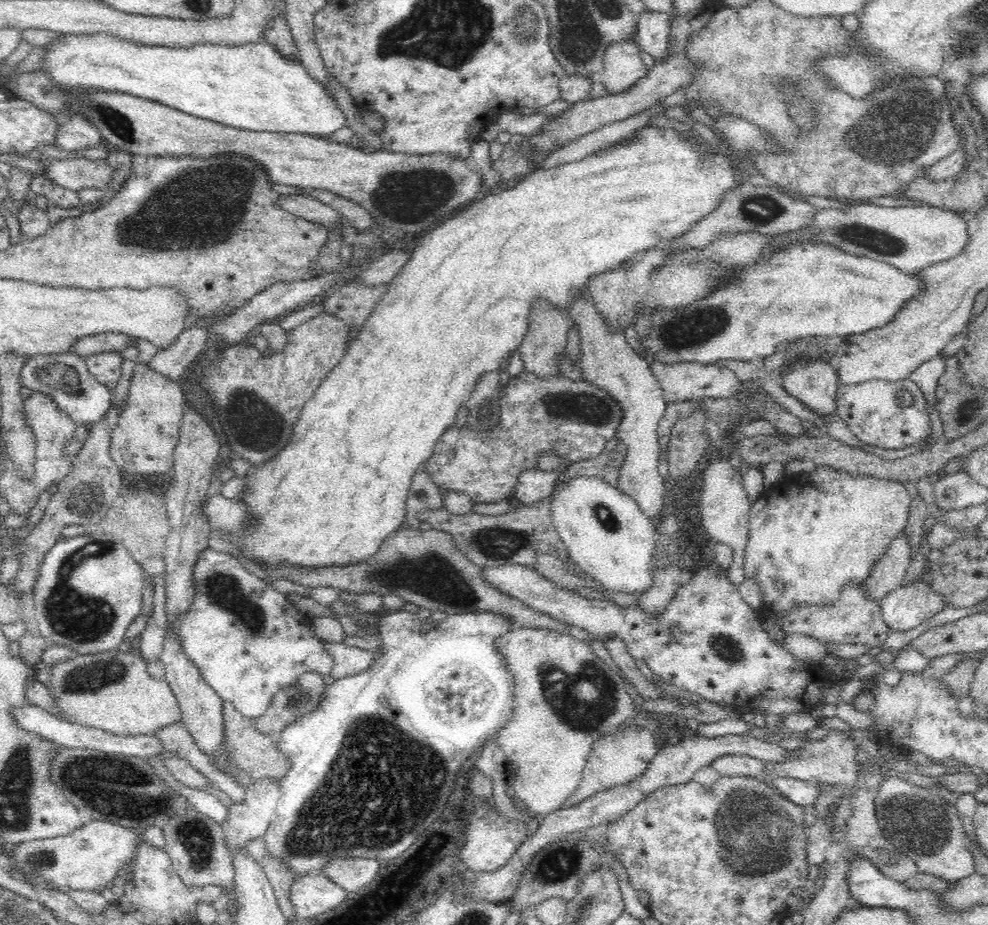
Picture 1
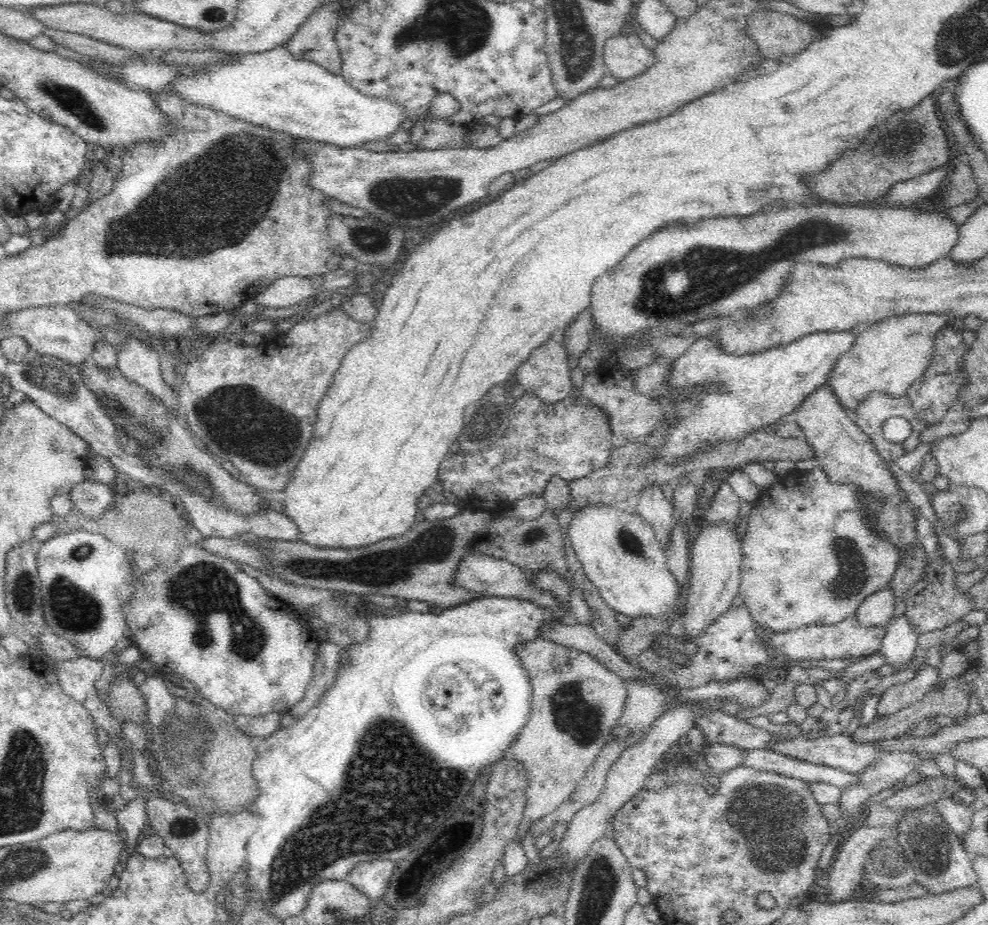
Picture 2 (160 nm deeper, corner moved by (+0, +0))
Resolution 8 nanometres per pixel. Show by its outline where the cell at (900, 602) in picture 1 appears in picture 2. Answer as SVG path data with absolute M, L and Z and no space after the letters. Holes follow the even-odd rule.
M906 617L891 619L885 626L887 632L880 653L896 673L909 668L913 662L919 640L916 629L908 623Z

